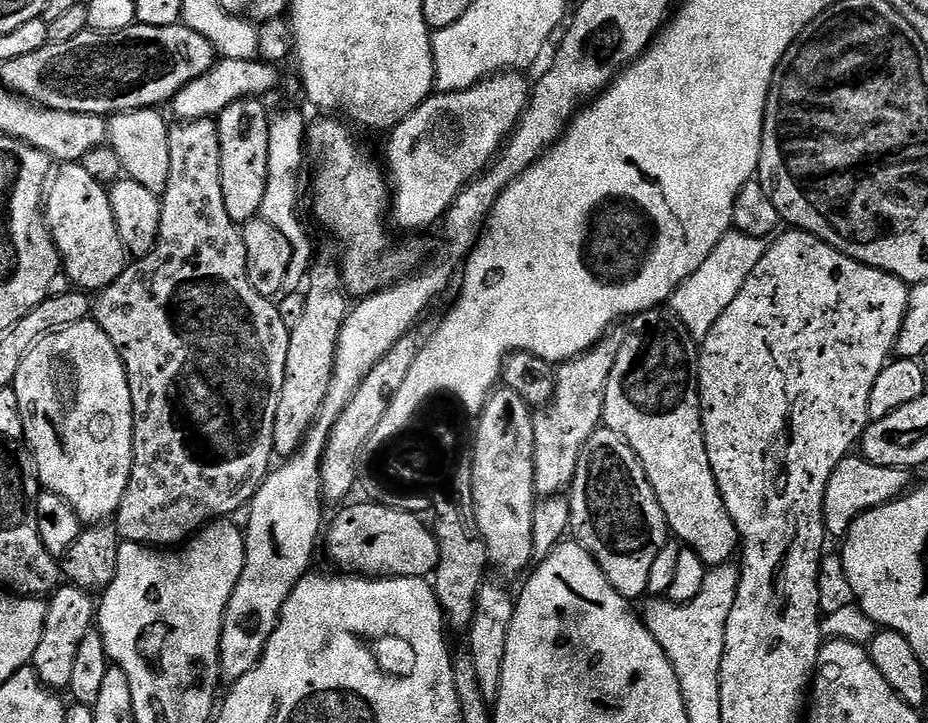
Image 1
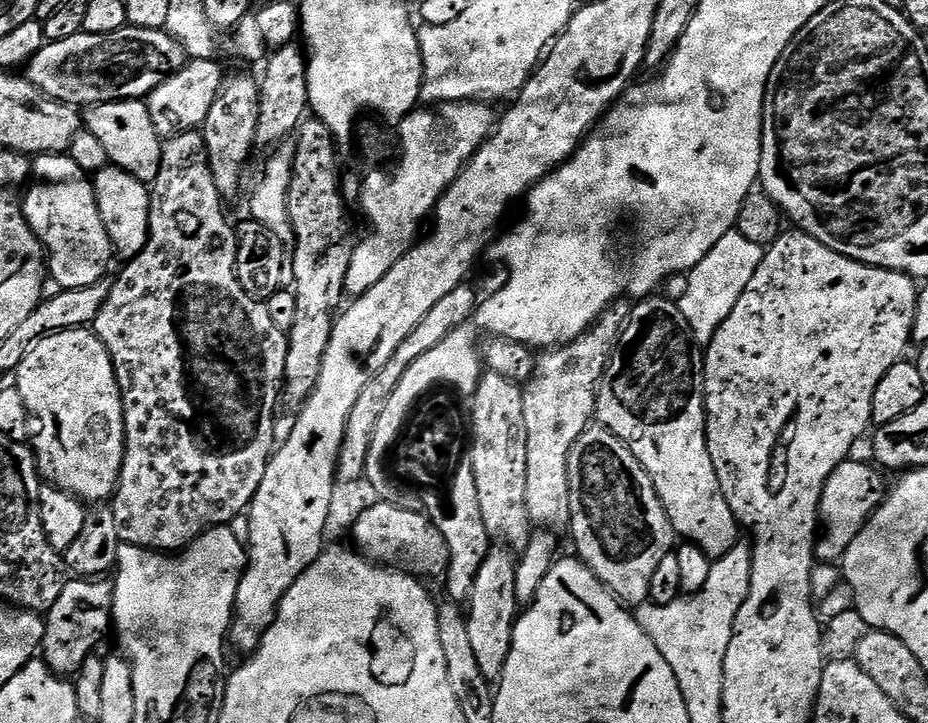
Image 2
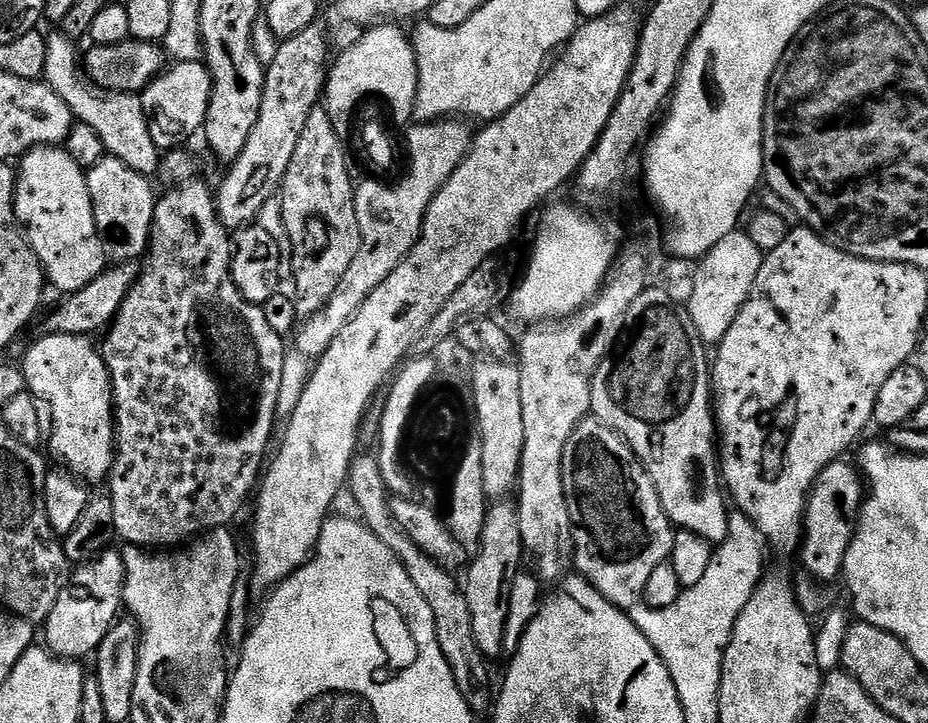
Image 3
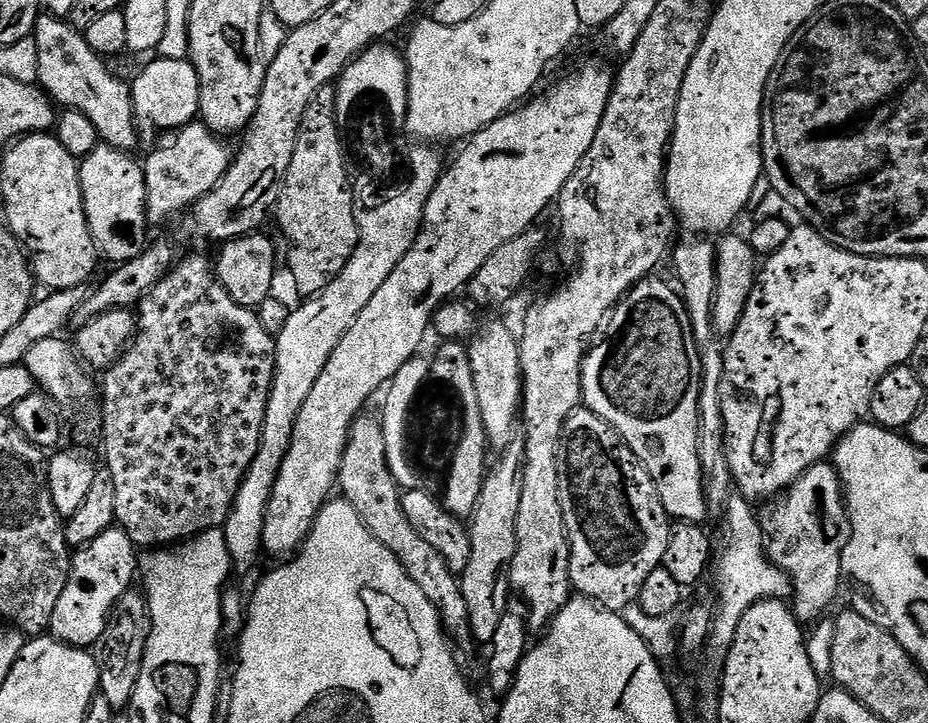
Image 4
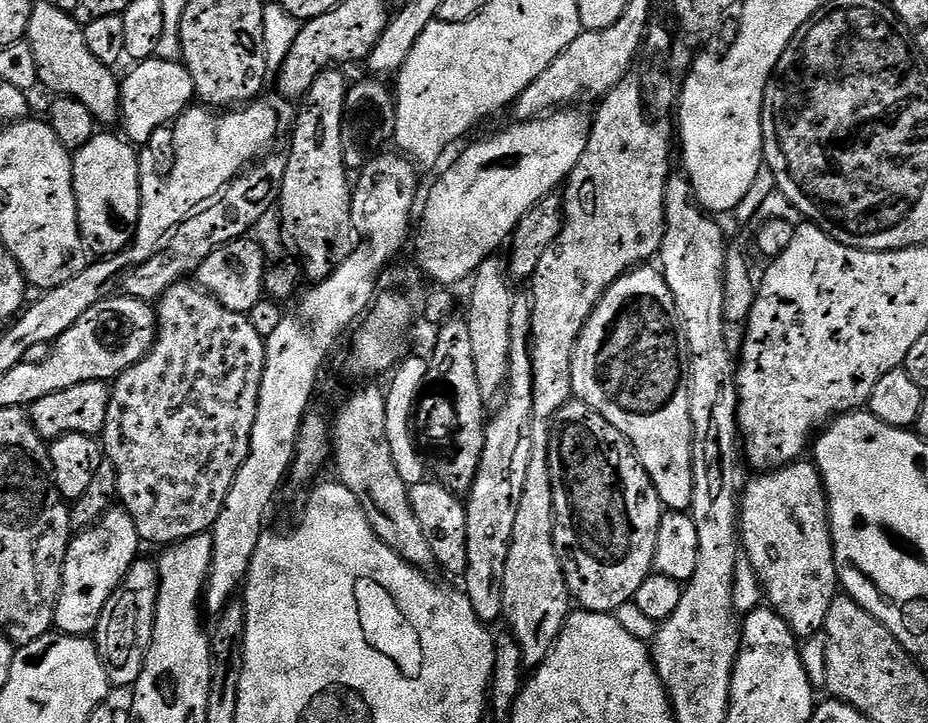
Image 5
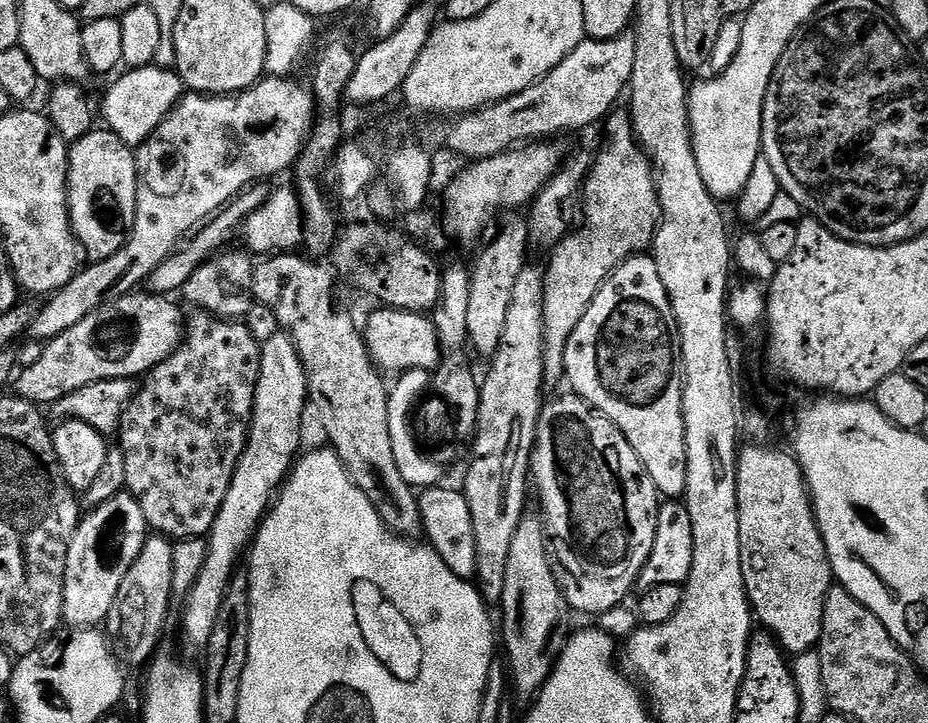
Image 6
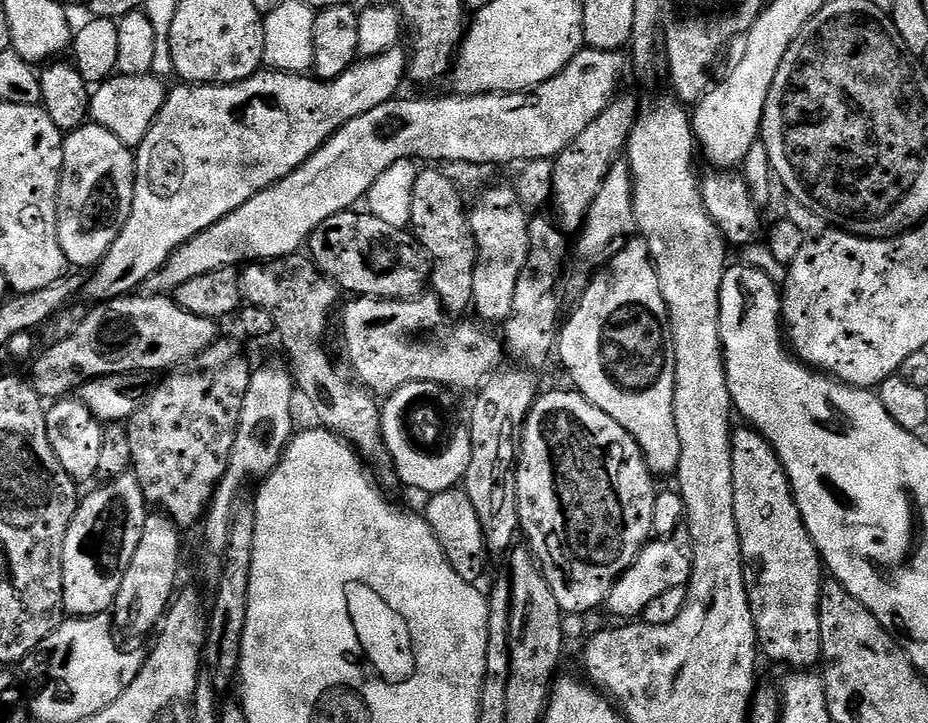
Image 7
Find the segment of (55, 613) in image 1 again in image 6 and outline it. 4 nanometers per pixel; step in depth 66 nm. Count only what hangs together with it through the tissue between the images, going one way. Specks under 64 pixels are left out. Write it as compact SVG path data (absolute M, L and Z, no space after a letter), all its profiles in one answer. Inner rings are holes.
M127 490L120 491L116 496L104 501L97 508L91 509L81 519L76 528L74 538L68 544L66 554L66 582L64 583L64 618L63 623L73 629L96 628L103 625L110 614L110 606L114 606L114 598L118 598L118 586L122 586L122 578L126 578L126 570L134 566L134 558L147 542L150 529L142 514L142 506Z

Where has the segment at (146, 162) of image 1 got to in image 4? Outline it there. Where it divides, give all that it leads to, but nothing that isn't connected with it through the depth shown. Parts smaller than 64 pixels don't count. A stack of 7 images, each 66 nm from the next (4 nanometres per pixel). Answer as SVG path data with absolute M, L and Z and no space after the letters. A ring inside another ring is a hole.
M41 15L36 21L34 39L38 46L38 84L57 105L86 114L98 130L101 141L112 148L131 153L136 144L138 129L132 105L129 81L119 80L107 68L105 57L90 50L83 31L67 19Z

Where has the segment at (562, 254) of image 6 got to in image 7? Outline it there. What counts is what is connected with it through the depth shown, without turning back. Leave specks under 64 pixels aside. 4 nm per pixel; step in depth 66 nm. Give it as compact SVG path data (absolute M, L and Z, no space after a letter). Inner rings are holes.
M617 162L610 170L610 174L606 174L602 190L598 190L598 198L594 198L588 211L588 218L584 221L584 227L578 233L580 241L577 244L575 241L574 244L574 260L584 268L599 270L624 247L627 241L633 239L637 232L632 172L628 169L627 163Z

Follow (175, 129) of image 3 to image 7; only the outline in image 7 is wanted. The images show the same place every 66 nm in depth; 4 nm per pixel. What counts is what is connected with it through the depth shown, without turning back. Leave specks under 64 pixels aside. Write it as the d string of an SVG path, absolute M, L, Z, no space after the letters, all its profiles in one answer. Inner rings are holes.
M151 74L145 76L113 75L103 84L95 85L90 109L91 123L110 130L110 134L114 134L114 138L118 138L118 142L122 142L126 147L133 150L139 148L164 105L166 95L164 84L165 81L161 77Z

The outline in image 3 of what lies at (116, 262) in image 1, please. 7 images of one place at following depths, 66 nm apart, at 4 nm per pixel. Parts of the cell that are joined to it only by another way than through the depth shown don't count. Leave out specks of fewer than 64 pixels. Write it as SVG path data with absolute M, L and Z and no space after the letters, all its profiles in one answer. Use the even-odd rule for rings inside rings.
M45 146L30 150L19 161L16 173L16 195L14 197L14 220L22 229L28 245L40 259L46 273L47 283L58 286L65 294L85 288L98 274L109 267L110 256L106 251L103 236L94 220L94 206L90 202L90 190L85 169L70 158L70 154L60 146Z

